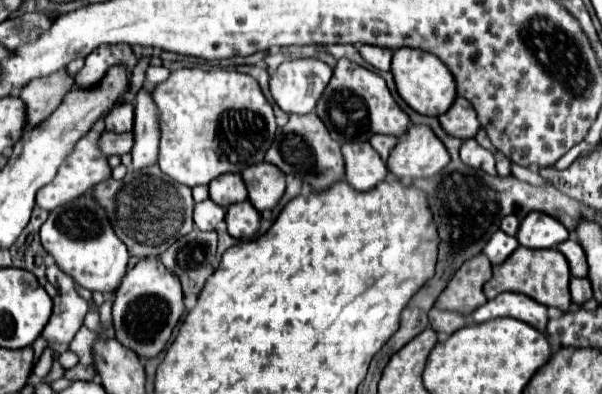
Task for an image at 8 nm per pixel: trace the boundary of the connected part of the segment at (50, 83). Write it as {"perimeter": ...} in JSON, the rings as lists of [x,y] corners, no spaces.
{"perimeter":[[[62,69],[46,77],[32,79],[26,87],[22,87],[20,99],[28,107],[28,125],[34,127],[48,119],[54,109],[62,103],[64,95],[74,87],[74,77]]]}

